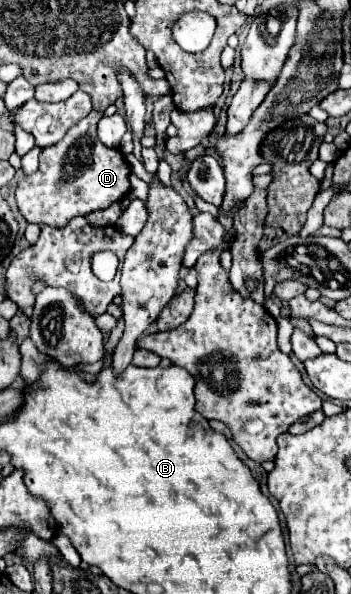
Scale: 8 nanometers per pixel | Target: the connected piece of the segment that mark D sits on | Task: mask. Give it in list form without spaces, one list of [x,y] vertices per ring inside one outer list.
[[[92,110],[82,122],[70,126],[62,142],[48,146],[40,154],[40,166],[34,174],[26,176],[16,188],[16,204],[28,224],[46,224],[62,228],[76,216],[104,210],[120,202],[130,192],[130,164],[118,148],[108,148],[96,134],[96,124],[102,112]]]

